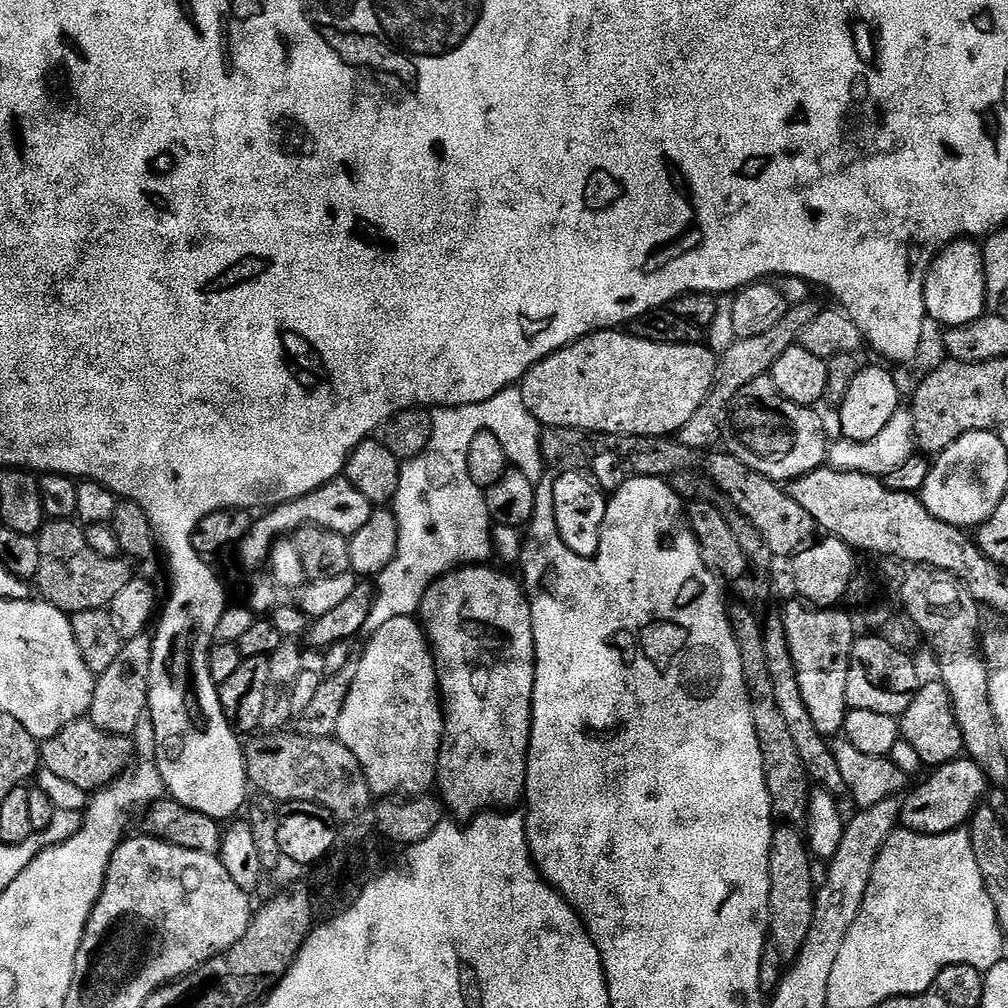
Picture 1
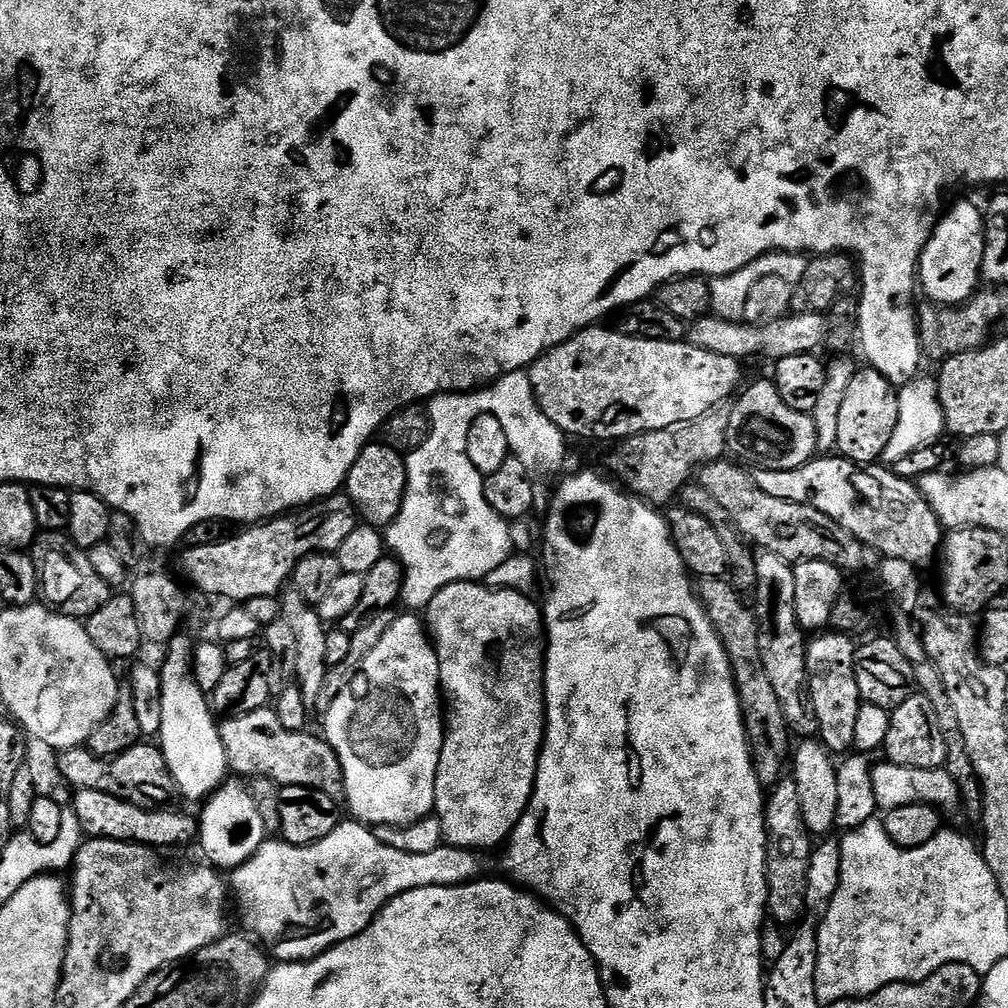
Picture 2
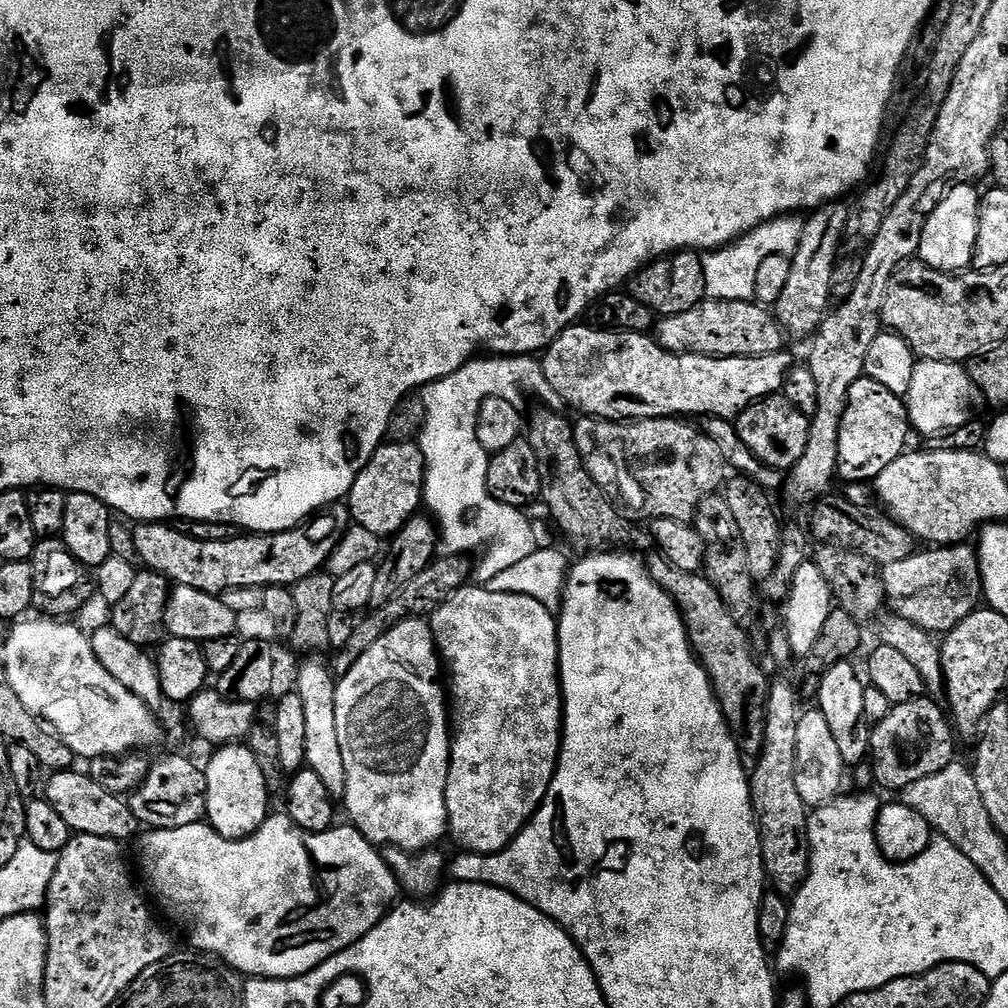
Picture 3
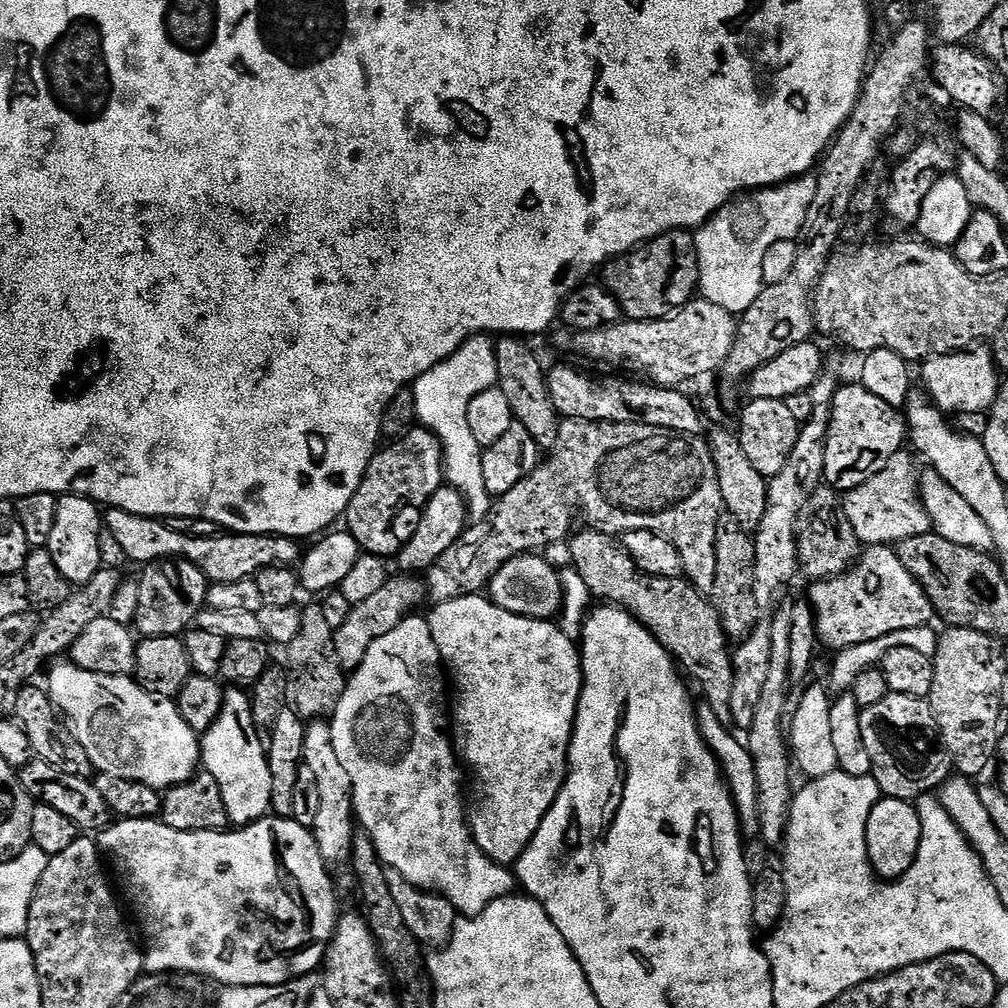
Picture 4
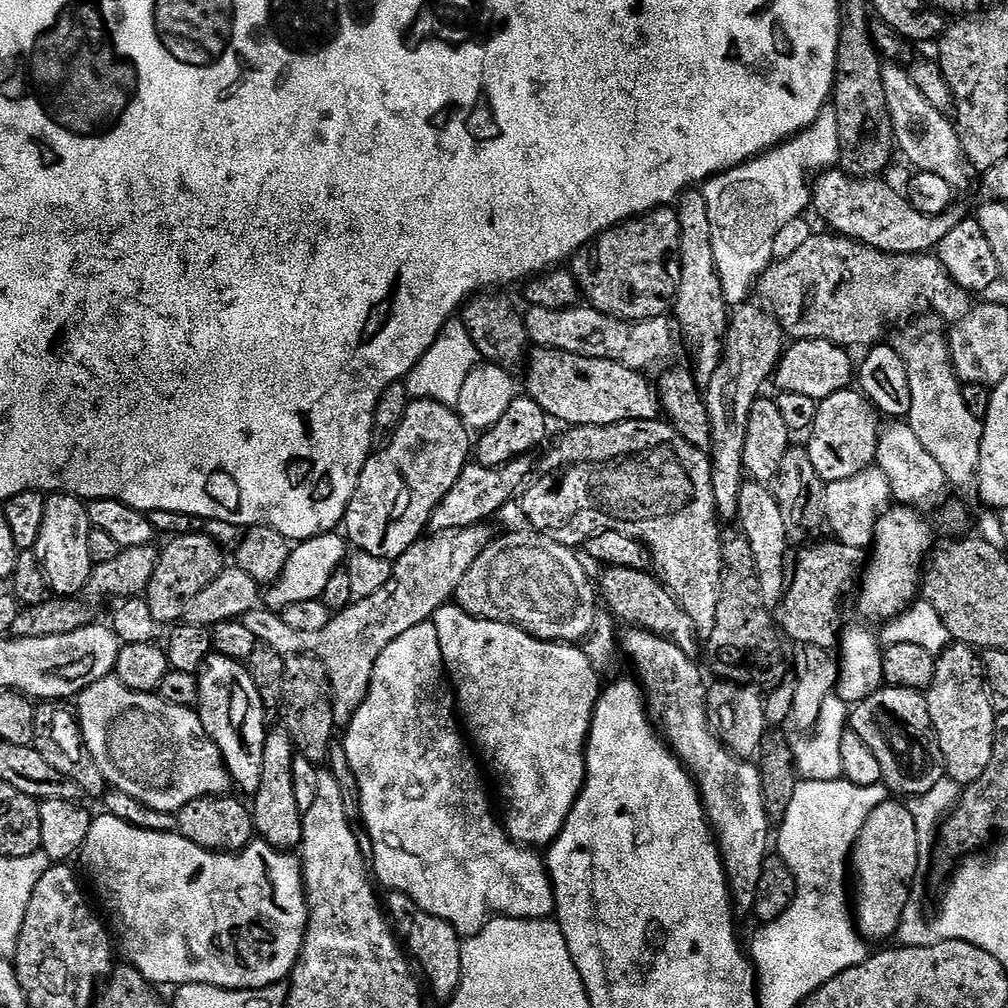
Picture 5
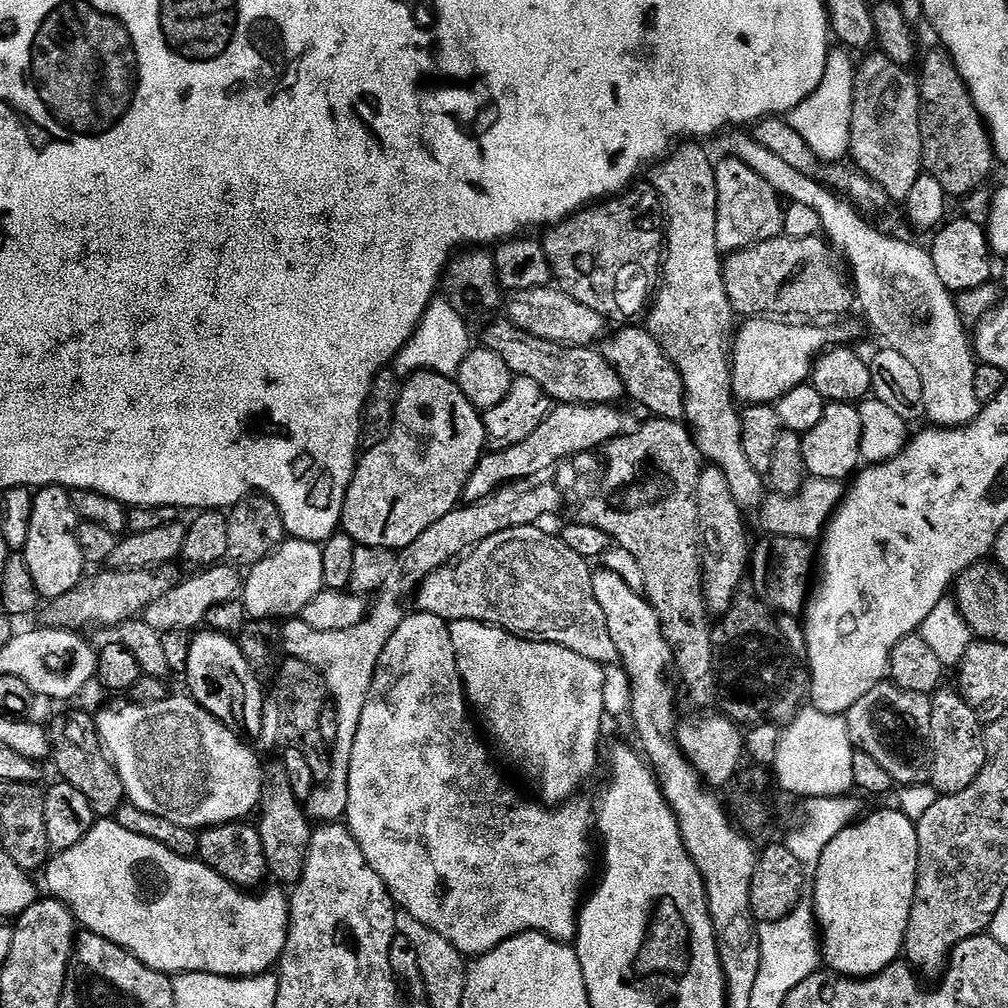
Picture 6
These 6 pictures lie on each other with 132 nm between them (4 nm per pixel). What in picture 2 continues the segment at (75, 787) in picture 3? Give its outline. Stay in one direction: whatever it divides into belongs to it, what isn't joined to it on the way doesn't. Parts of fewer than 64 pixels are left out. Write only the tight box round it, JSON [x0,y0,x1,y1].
[71,790,199,850]

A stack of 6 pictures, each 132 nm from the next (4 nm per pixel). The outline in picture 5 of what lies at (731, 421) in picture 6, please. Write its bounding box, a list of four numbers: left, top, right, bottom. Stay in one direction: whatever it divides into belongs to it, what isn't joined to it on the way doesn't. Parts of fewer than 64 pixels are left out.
[674,190,790,610]

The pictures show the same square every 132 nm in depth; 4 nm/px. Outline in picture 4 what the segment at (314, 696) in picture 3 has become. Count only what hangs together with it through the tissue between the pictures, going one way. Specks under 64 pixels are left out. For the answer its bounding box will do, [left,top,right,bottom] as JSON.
[302,719,358,866]

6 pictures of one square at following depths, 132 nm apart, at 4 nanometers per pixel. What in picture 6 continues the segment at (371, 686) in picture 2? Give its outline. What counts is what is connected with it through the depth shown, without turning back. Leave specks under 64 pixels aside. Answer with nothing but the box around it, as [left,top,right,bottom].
[346,610,594,958]

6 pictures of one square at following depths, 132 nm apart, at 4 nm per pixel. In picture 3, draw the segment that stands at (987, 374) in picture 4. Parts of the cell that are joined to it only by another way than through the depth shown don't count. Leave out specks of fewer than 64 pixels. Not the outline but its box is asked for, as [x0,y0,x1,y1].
[906,359,974,436]

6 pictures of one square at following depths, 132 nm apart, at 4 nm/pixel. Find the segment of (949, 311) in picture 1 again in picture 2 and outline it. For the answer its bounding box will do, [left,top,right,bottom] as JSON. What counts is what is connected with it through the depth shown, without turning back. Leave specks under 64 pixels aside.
[918,200,985,306]

